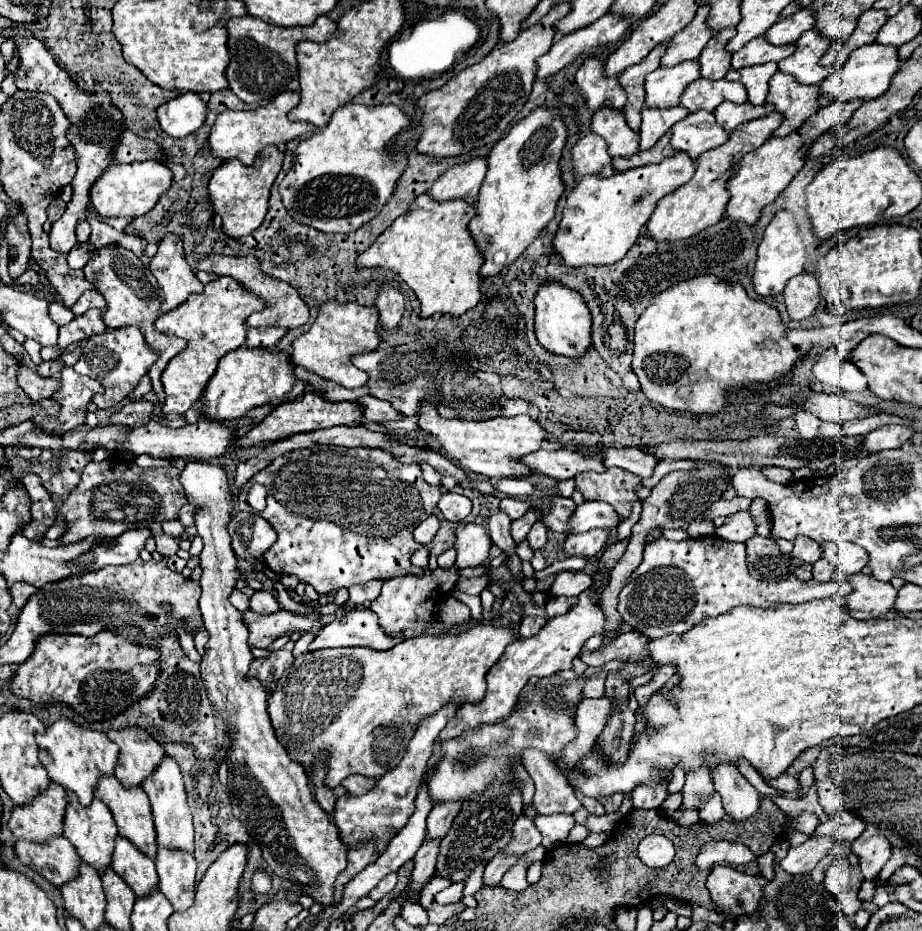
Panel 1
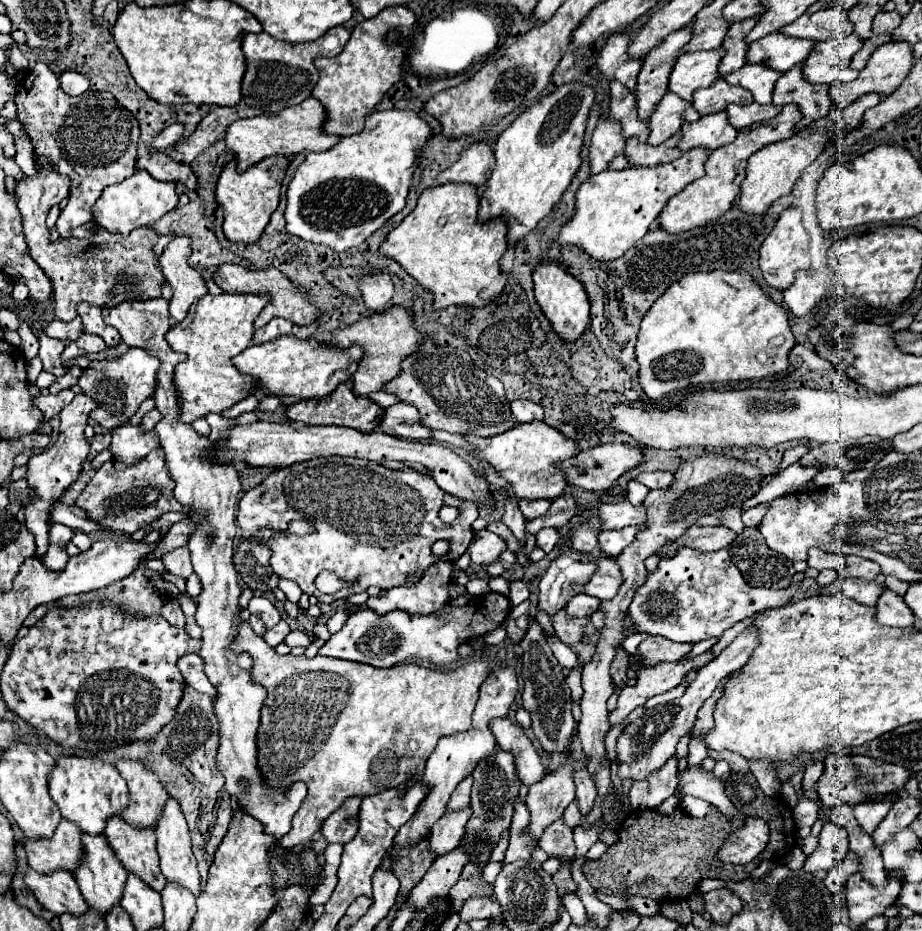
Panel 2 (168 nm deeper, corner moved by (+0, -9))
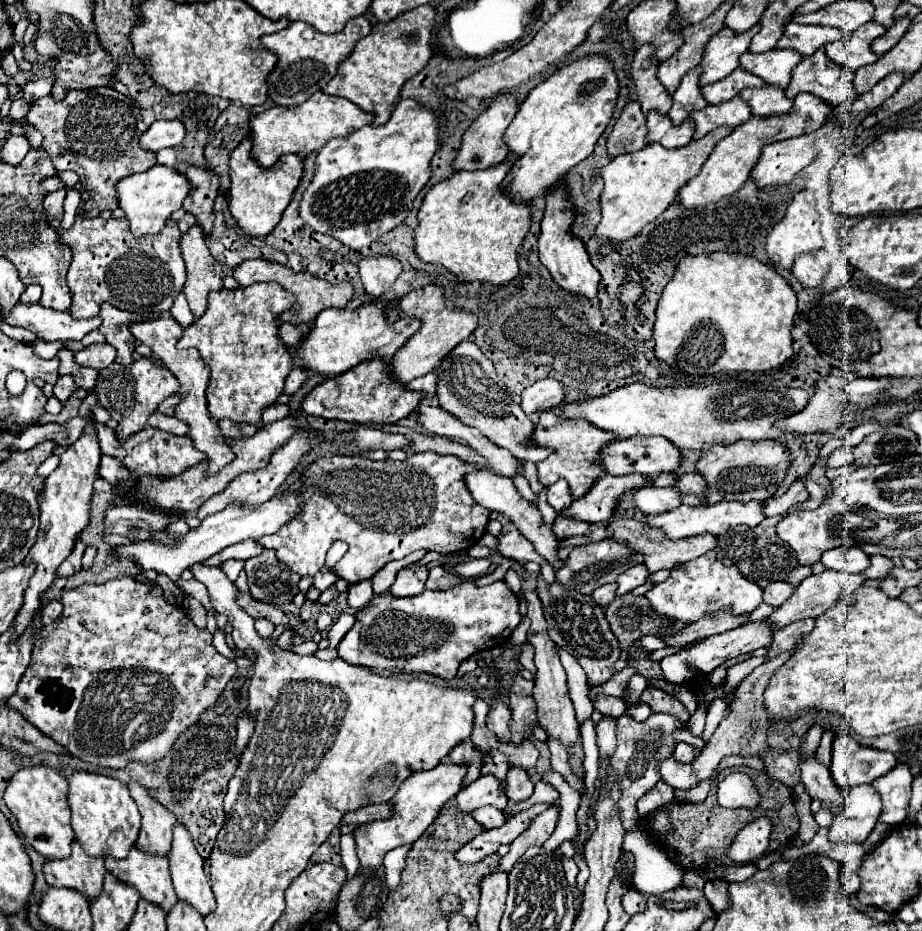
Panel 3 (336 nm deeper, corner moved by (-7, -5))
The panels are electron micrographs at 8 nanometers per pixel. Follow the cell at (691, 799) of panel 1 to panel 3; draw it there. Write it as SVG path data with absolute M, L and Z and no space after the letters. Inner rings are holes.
M803 619L799 623L791 623L791 627L783 627L783 631L777 631L777 635L773 637L773 643L769 645L767 657L771 659L783 651L791 651L791 647L795 647L795 639L799 639L799 635L805 635L807 631L811 631L811 627L815 627L815 621Z

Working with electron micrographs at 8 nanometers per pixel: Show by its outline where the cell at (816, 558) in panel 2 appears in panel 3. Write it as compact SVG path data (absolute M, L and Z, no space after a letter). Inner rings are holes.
M835 547L823 553L821 563L827 569L835 569L843 573L863 573L871 565L867 553L859 547Z

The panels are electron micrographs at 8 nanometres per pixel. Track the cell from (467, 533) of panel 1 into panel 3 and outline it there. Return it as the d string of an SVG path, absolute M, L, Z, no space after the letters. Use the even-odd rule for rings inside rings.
M513 523L503 525L503 533L499 535L499 551L503 557L515 559L517 563L537 561L545 567L545 559L531 547L531 541L527 541Z

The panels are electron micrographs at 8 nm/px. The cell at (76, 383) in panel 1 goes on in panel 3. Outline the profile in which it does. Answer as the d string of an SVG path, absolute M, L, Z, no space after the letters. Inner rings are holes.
M89 421L83 435L61 455L61 463L47 477L45 491L39 499L39 503L41 503L41 507L39 507L41 509L39 535L37 535L37 541L33 545L33 549L29 551L29 557L23 561L27 565L35 563L37 569L35 569L35 573L29 581L29 587L25 591L25 603L19 611L19 615L15 617L13 637L21 635L31 625L33 617L39 615L43 595L51 587L57 567L67 559L67 555L75 547L75 541L77 541L79 533L89 525L89 507L91 507L91 499L93 499L93 481L97 479L99 459L101 459L101 449L99 449L99 443L97 443L97 437L95 437L95 427Z

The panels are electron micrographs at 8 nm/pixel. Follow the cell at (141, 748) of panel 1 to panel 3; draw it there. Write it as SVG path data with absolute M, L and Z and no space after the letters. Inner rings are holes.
M131 783L129 791L141 813L141 833L137 847L145 853L167 857L171 851L173 825L177 821L175 815L159 805L139 783Z

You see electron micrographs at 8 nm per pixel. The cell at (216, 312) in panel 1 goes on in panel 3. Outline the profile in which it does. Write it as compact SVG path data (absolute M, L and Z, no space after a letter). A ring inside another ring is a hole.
M277 283L209 293L205 315L183 331L177 349L195 347L211 365L211 383L207 387L211 417L259 423L263 409L271 407L283 393L293 363L289 349L279 339L279 315L291 309L293 303L295 297Z

